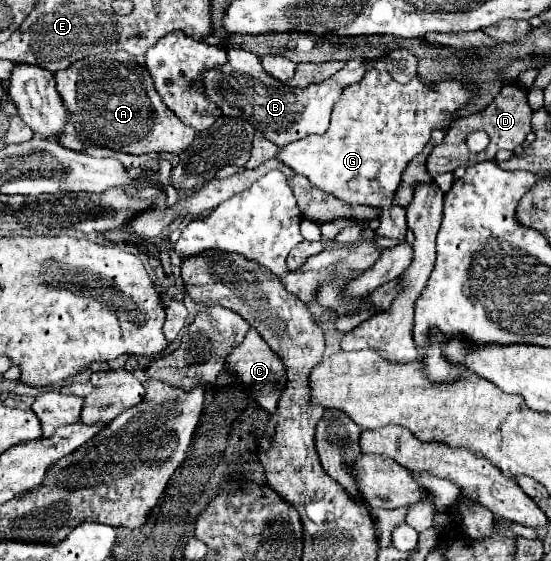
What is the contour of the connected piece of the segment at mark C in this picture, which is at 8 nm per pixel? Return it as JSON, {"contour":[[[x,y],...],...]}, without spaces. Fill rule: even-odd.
{"contour":[[[249,329],[243,343],[237,345],[231,355],[227,357],[227,367],[239,377],[239,383],[253,395],[253,399],[263,407],[267,409],[269,413],[275,413],[277,411],[277,403],[279,403],[279,397],[281,393],[285,391],[285,373],[287,373],[287,367],[283,365],[283,359],[277,357],[277,353],[265,343],[265,339],[259,335],[257,329]]]}

